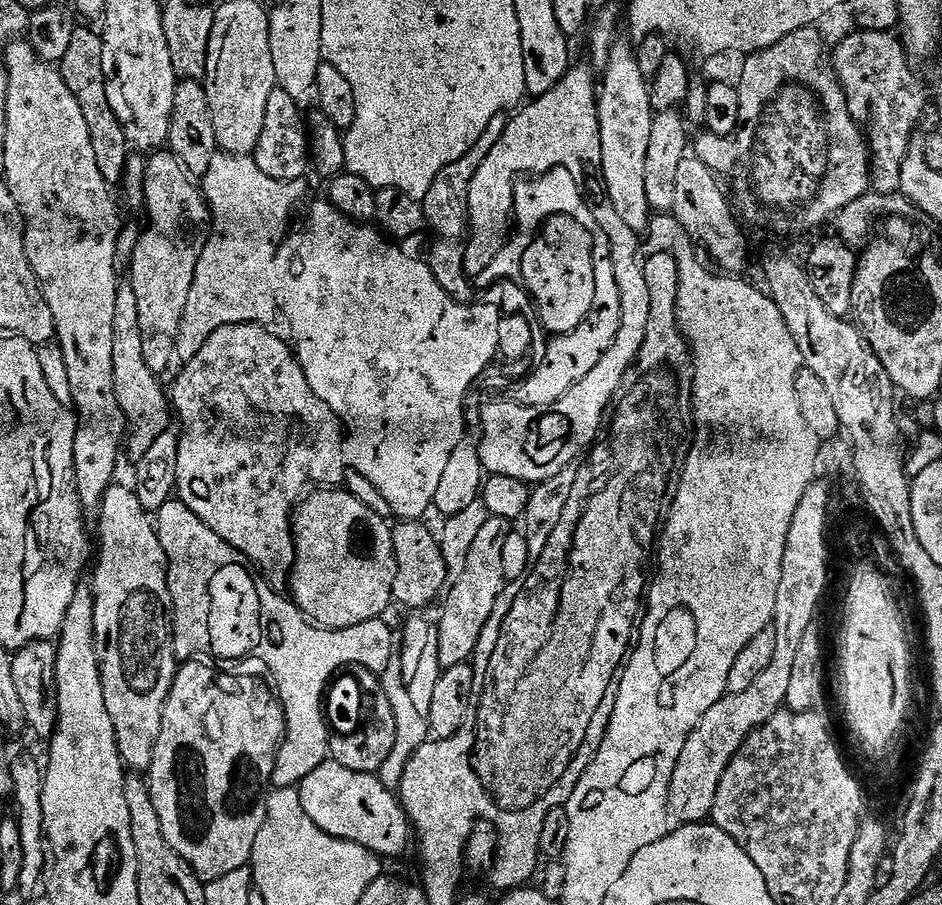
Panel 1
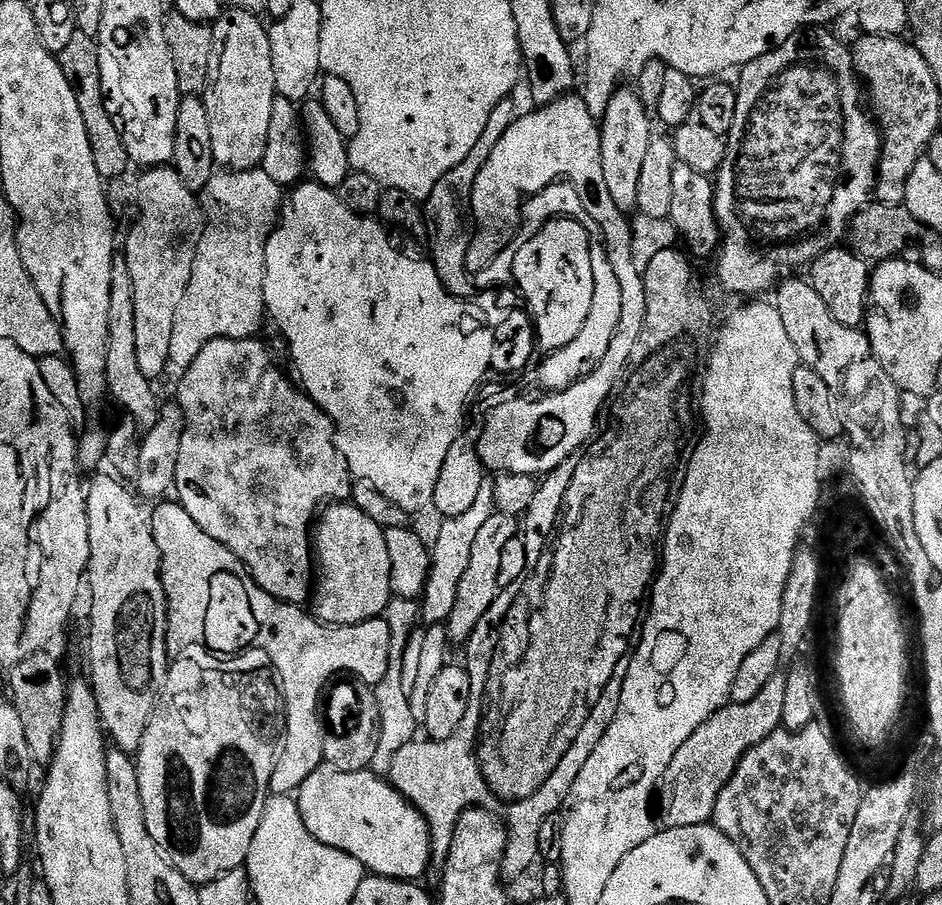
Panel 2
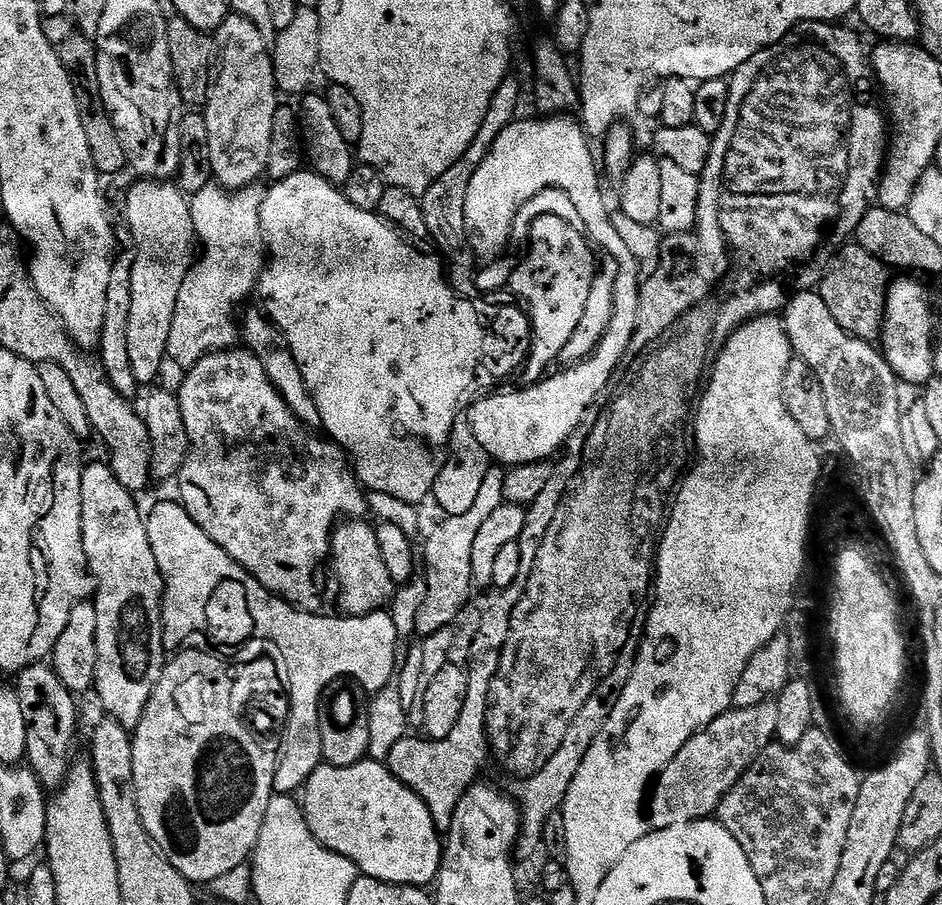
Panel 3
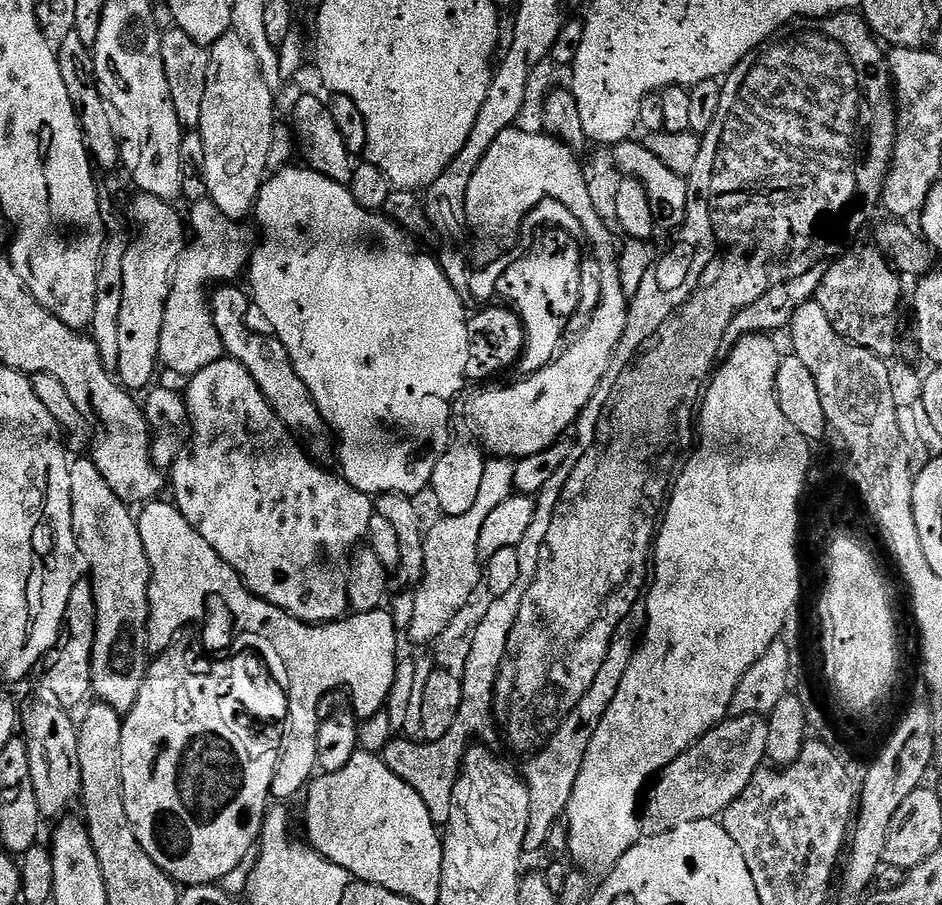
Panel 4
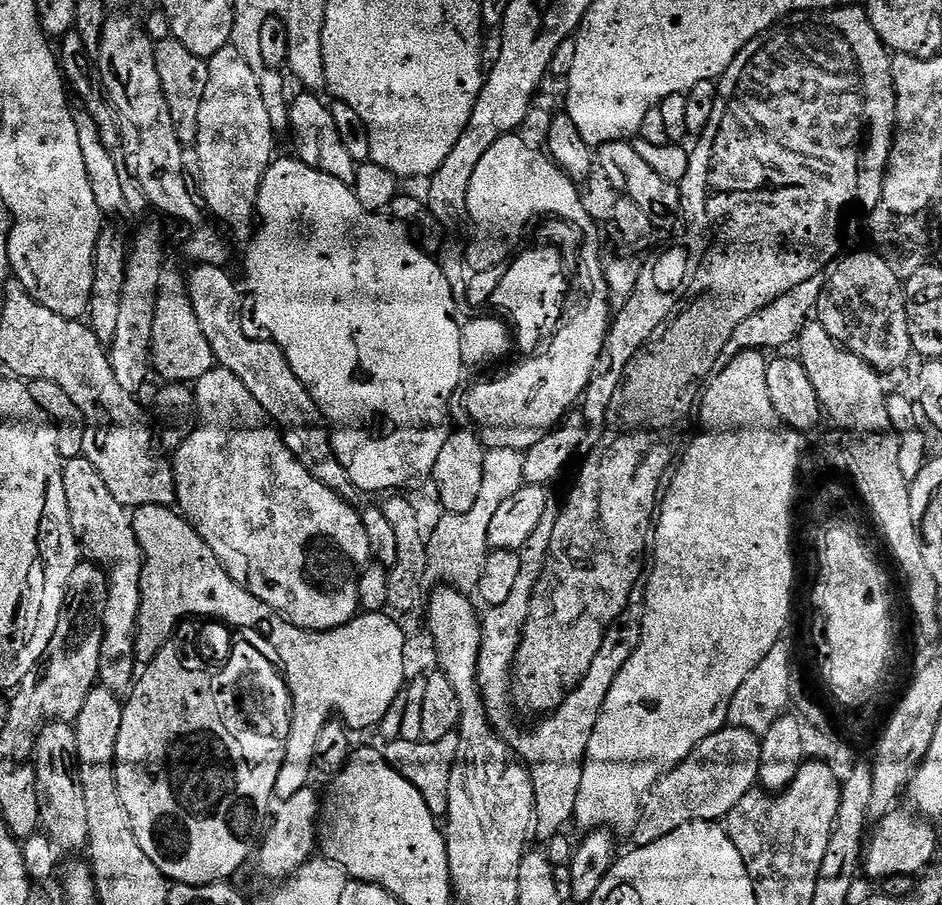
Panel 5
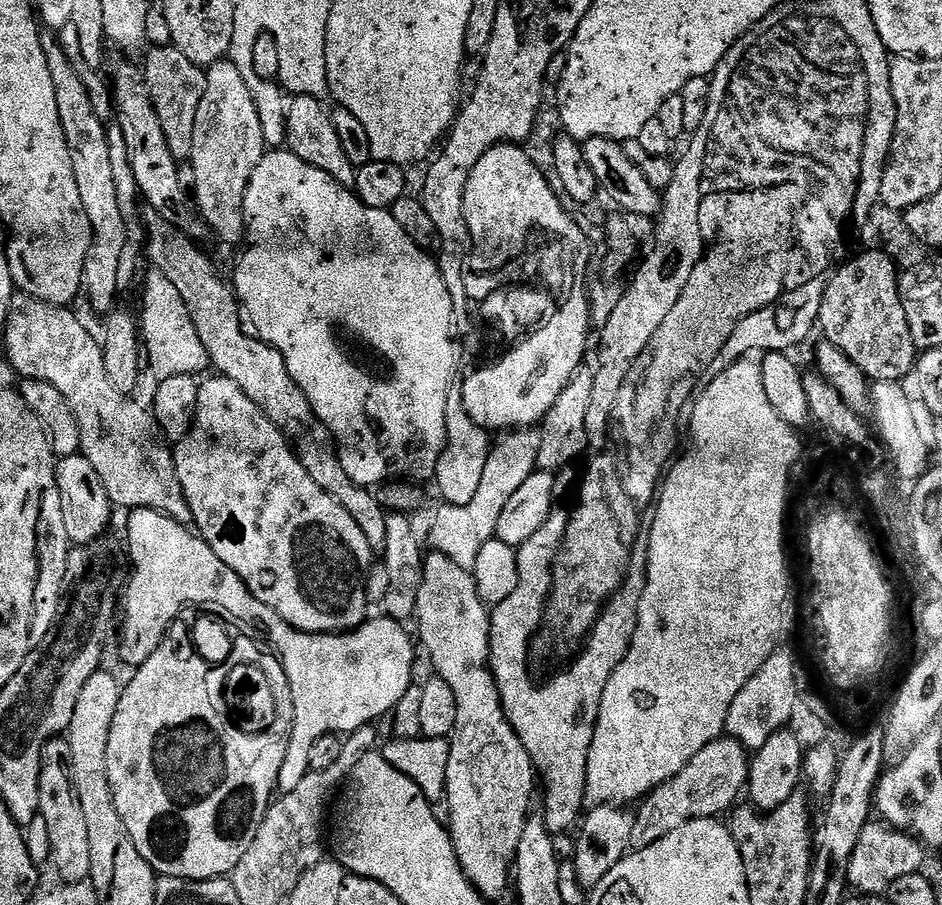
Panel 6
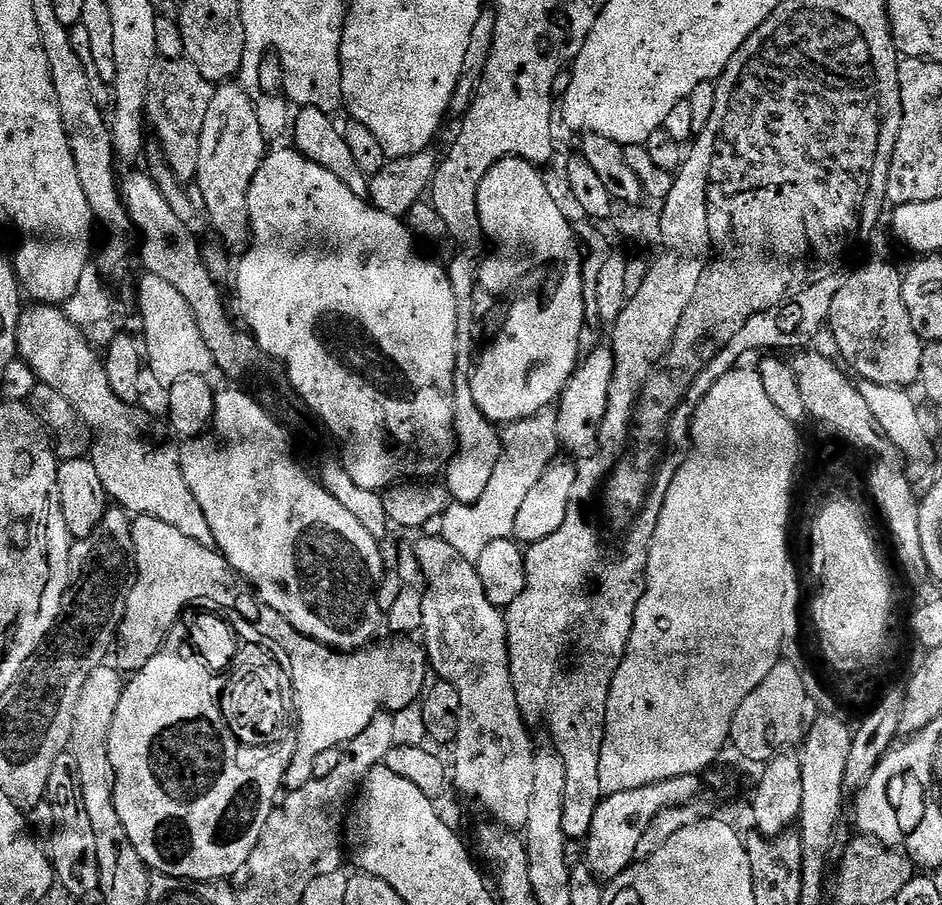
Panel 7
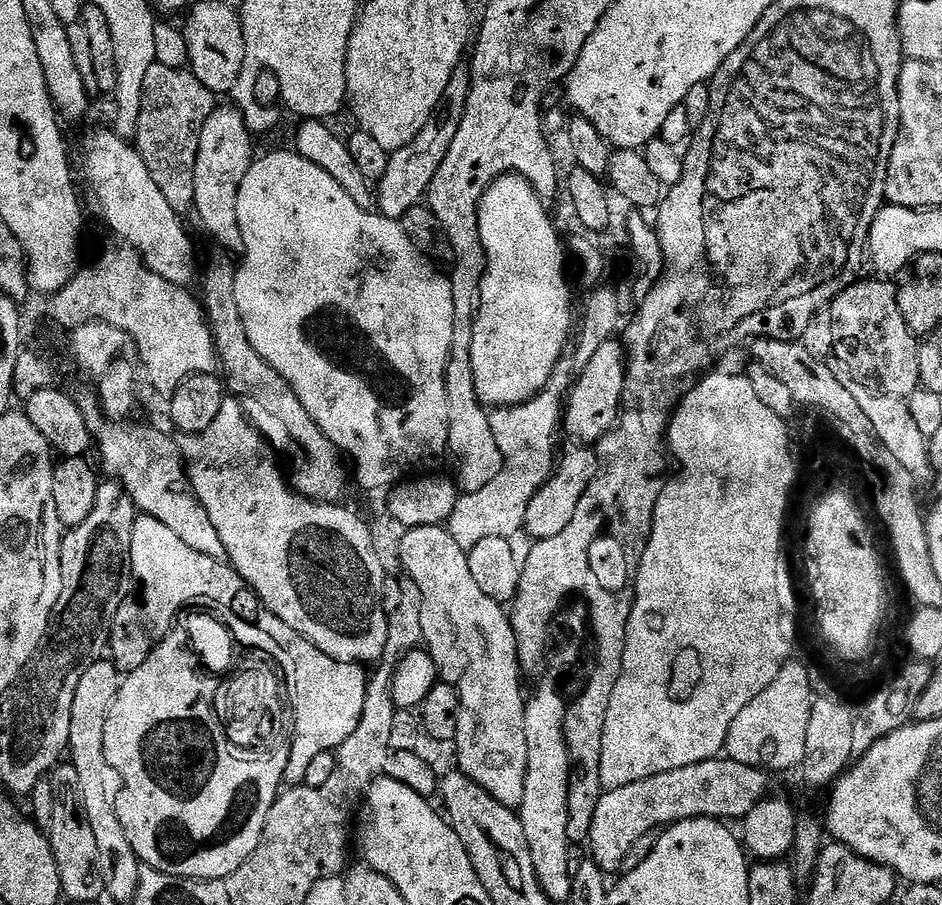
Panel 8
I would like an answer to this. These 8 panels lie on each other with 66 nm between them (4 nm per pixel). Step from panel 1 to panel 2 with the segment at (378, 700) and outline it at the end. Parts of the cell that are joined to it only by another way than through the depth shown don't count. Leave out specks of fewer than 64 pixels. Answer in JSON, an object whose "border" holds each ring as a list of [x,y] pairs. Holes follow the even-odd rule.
{"border":[[[340,678],[329,683],[326,699],[320,705],[320,721],[324,731],[323,763],[343,772],[363,772],[372,768],[380,737],[380,711],[373,685],[359,678]]]}

